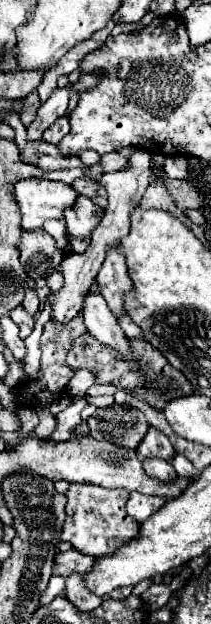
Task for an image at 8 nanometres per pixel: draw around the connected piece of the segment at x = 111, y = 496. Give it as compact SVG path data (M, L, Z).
M73 483L67 489L67 517L61 529L61 541L69 541L77 551L87 555L111 555L127 541L139 535L139 523L127 515L125 503L129 491L123 489L105 489L99 485L79 485Z

